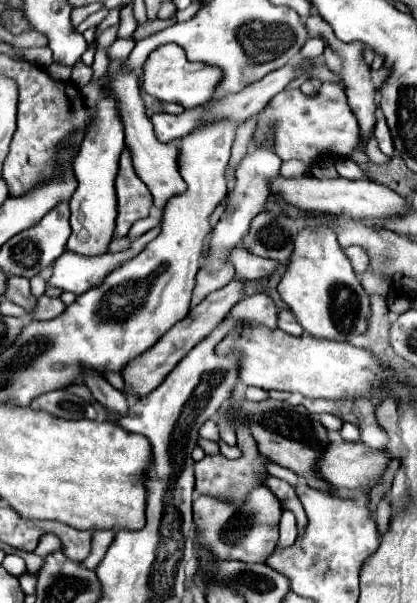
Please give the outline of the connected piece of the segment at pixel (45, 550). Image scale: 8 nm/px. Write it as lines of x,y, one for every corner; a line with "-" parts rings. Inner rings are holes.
45,534
39,541
34,553
42,558
50,553
59,550
61,547
60,539
54,534

